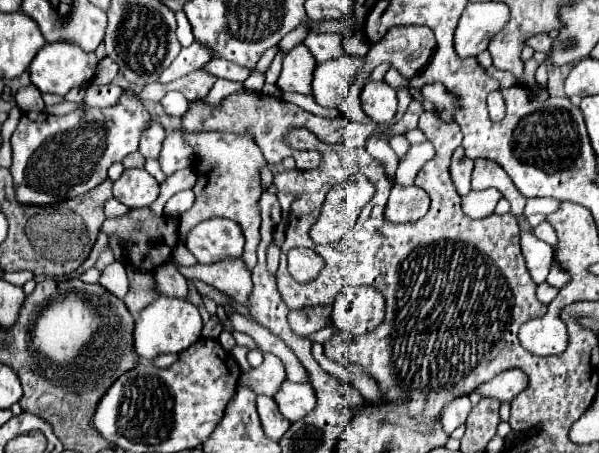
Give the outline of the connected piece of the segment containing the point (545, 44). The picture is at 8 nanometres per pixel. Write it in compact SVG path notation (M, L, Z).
M537 34L537 36L529 38L529 42L527 42L527 44L529 44L531 48L539 50L539 52L549 54L549 50L551 50L551 46L553 46L553 40L549 38L549 34Z

